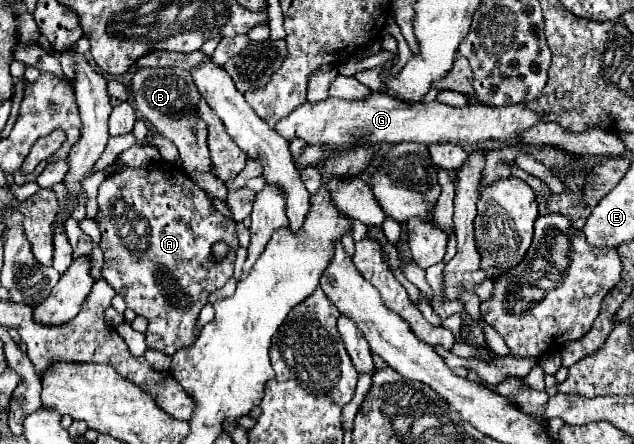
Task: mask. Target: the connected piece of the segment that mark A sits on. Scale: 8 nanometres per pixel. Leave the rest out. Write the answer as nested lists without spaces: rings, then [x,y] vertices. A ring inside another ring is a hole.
[[[150,163],[146,167],[124,167],[118,173],[104,179],[98,189],[98,229],[102,231],[100,249],[104,251],[102,277],[112,289],[124,297],[128,309],[148,319],[146,343],[150,349],[172,356],[176,349],[192,345],[200,309],[208,303],[208,295],[220,289],[234,273],[236,249],[240,247],[236,235],[236,223],[224,217],[214,205],[210,195],[200,189],[190,175],[186,175],[180,163]],[[216,241],[226,241],[230,253],[224,261],[212,263],[210,249]]]

